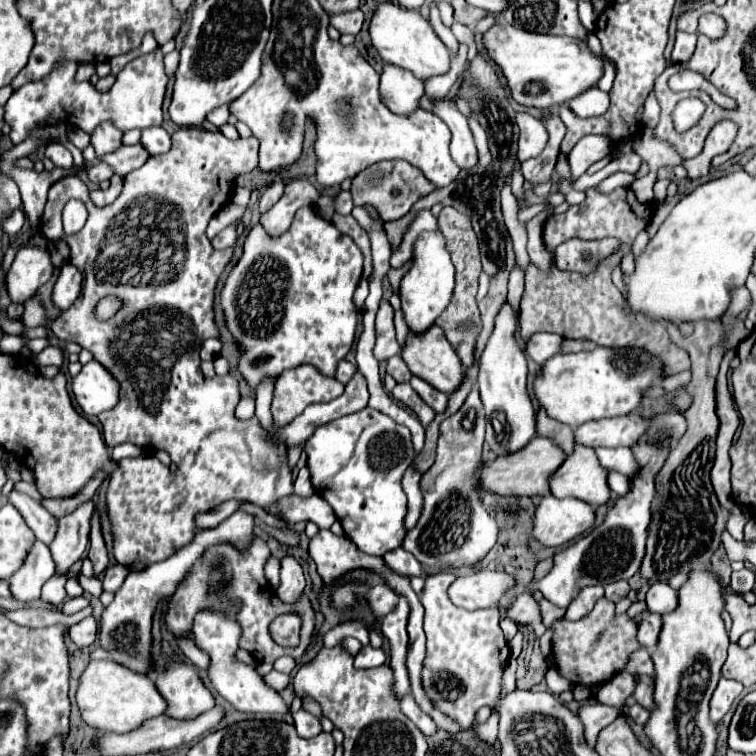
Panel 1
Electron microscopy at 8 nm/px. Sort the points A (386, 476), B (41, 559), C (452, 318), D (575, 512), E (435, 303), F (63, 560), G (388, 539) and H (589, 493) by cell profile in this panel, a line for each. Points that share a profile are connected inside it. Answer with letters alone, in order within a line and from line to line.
A G
B
C
D
E
F
H

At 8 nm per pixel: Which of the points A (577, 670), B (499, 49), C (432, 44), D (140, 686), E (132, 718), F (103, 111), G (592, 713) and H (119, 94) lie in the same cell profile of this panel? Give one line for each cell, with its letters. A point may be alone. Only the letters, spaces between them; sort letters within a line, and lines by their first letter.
A
B
C
D E
F H
G

